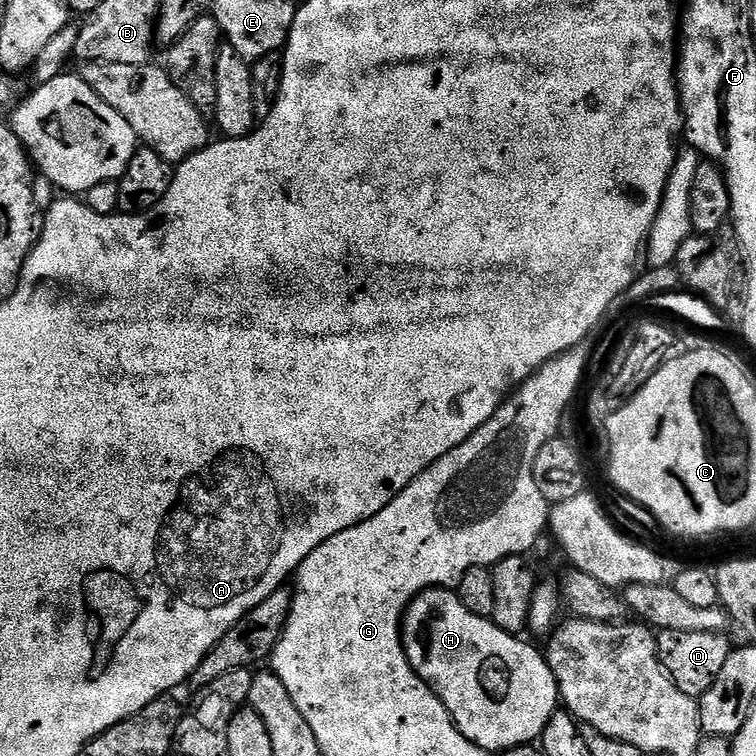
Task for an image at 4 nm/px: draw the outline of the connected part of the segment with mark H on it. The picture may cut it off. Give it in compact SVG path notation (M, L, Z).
M427 588L417 594L404 611L402 639L410 666L432 687L432 693L452 715L456 728L489 754L504 754L509 748L539 741L546 722L558 711L560 691L545 653L532 644L523 644L519 635L502 630L489 617L466 610L455 591Z

